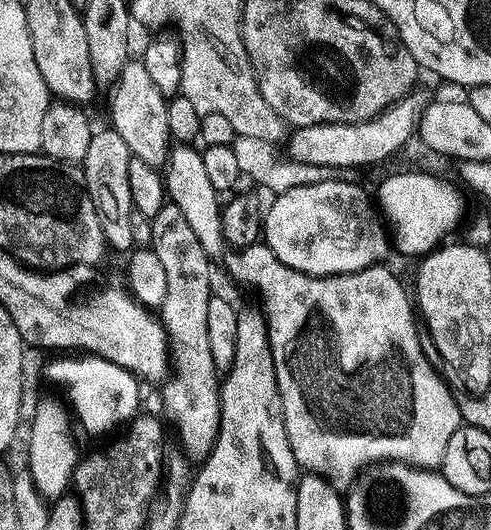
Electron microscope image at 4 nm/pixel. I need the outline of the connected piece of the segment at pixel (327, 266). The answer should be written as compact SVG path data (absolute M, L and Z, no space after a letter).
M330 179L278 196L263 219L266 245L285 266L312 277L337 277L388 262L393 247L372 198L357 185Z

